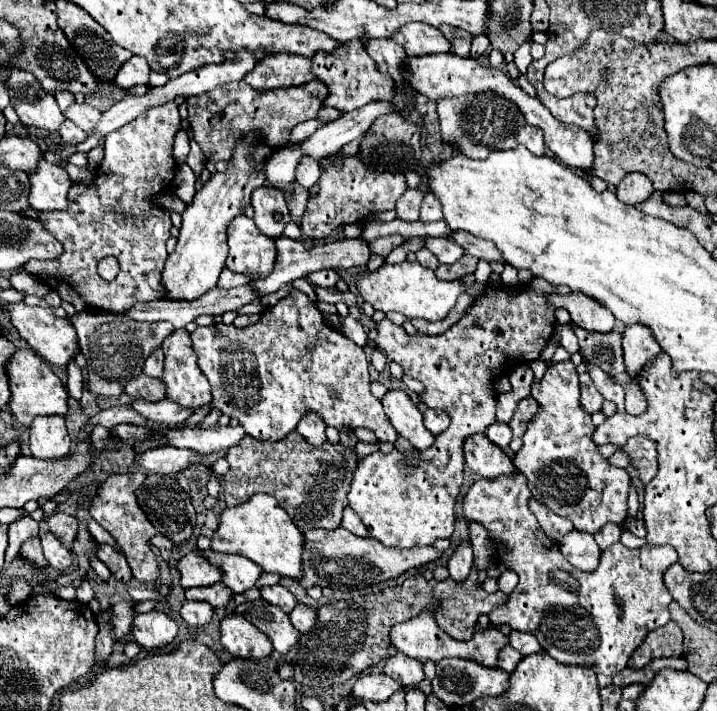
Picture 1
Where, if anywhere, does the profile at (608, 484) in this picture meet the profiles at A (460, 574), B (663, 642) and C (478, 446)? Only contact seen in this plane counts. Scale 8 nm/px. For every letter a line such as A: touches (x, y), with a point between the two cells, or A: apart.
A: apart
B: apart
C: touches (514, 464)

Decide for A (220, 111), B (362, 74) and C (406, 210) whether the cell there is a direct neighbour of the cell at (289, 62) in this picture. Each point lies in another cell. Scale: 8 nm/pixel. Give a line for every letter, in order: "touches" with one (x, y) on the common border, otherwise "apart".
A: touches (276, 88)
B: touches (312, 69)
C: apart

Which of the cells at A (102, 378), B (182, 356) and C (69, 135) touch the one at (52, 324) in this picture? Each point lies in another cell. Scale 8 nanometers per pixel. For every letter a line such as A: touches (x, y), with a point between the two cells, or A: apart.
A: touches (76, 334)
B: apart
C: apart

